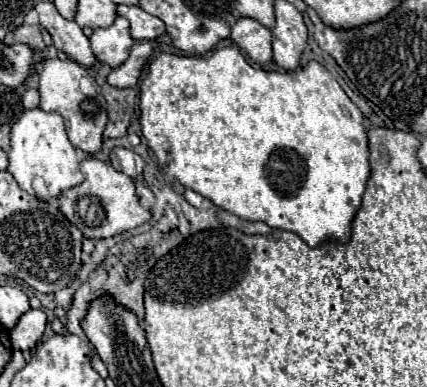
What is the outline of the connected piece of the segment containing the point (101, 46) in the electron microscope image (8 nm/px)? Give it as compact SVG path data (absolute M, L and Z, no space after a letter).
M118 16L110 28L96 28L90 44L98 62L118 68L128 60L130 48L134 46L134 40L130 36L130 22Z

